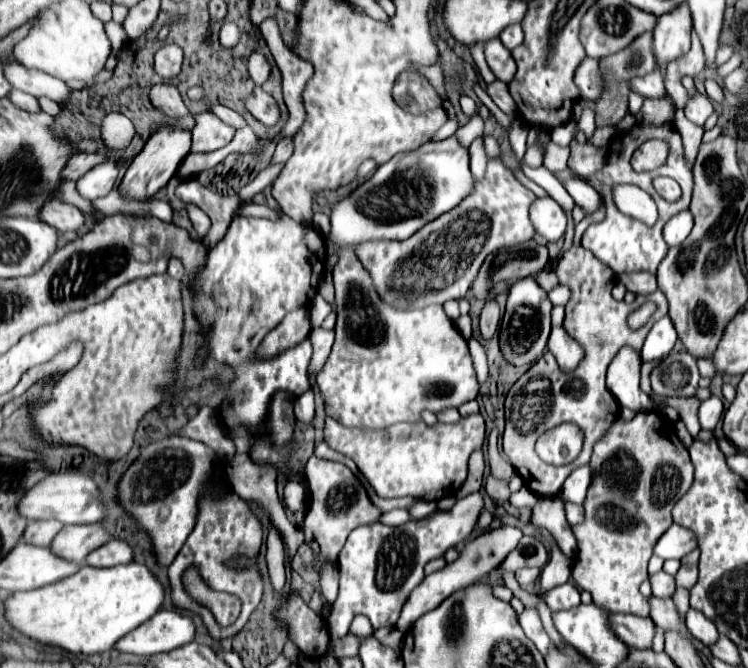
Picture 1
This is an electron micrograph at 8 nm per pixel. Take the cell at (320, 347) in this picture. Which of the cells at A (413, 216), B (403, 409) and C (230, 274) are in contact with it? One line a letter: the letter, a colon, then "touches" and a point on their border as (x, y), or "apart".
A: apart
B: touches (327, 357)
C: touches (309, 362)

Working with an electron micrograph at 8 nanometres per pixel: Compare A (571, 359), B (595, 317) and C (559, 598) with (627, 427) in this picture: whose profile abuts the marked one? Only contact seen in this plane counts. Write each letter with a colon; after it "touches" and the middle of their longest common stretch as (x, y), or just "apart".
A: apart
B: touches (599, 439)
C: touches (576, 585)

